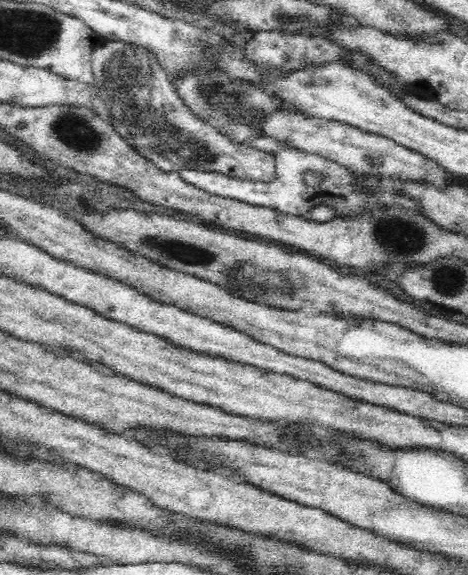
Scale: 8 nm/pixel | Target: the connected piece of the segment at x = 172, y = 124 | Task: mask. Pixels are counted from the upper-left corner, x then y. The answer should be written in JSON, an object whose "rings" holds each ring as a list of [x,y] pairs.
{"rings":[[[110,41],[98,46],[91,55],[94,85],[110,110],[113,127],[128,145],[140,155],[150,160],[162,171],[180,172],[182,169],[216,171],[236,178],[252,181],[274,179],[275,157],[259,152],[251,145],[237,145],[228,137],[221,135],[216,128],[198,119],[182,102],[174,88],[170,75],[162,69],[157,57],[145,47],[123,41]]]}

